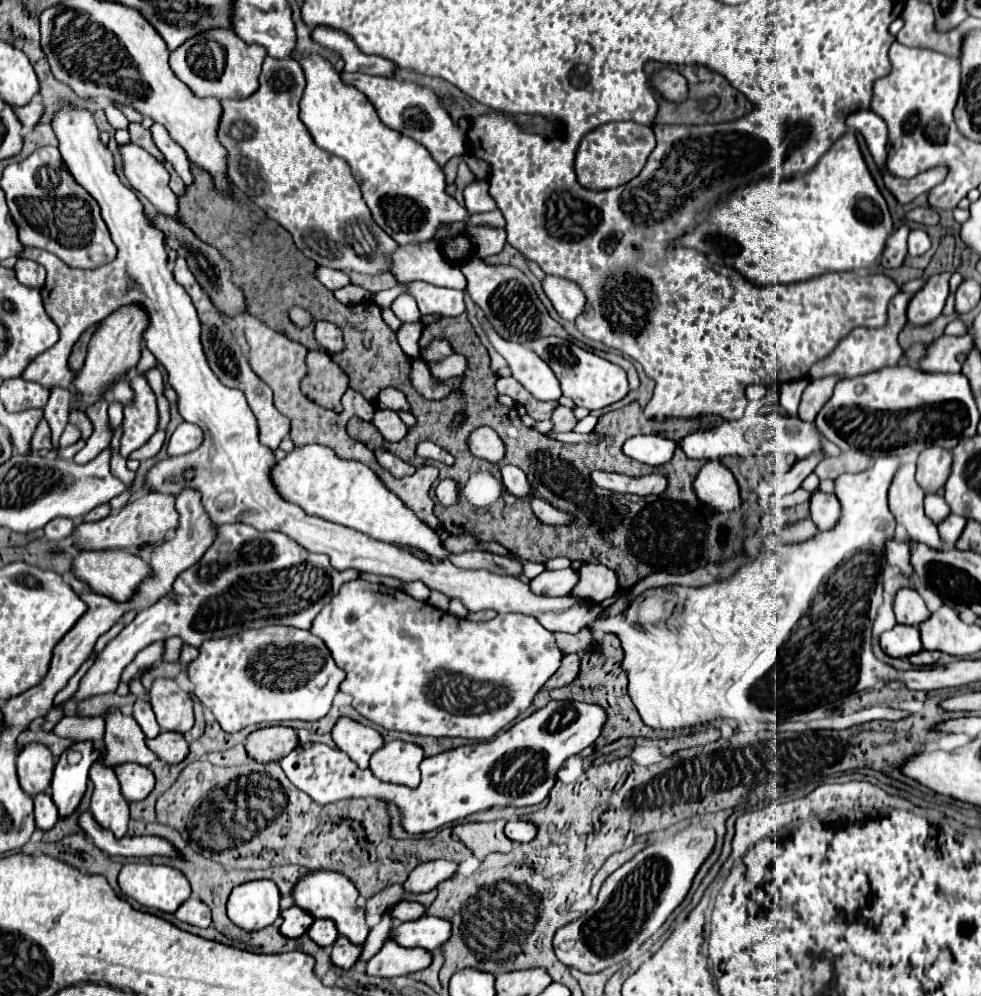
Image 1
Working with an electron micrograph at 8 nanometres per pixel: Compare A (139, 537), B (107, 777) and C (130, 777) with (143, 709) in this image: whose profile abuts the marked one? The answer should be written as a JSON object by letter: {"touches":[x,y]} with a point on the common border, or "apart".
{"A":"apart","B":"apart","C":"apart"}

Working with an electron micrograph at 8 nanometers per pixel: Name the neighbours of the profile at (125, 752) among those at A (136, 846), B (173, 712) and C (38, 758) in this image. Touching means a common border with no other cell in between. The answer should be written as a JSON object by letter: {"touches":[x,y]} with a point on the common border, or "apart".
{"A":"apart","B":"apart","C":"apart"}

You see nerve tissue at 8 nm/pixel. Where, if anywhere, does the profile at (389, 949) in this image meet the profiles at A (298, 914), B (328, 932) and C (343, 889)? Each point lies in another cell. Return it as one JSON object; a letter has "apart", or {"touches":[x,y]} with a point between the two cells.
{"A":"apart","B":"apart","C":"apart"}

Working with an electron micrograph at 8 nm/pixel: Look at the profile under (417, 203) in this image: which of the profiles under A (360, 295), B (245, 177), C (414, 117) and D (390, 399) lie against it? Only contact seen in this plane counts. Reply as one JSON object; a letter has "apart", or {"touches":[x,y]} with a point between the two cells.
{"A":"apart","B":{"touches":[338,157]},"C":{"touches":[386,124]},"D":"apart"}

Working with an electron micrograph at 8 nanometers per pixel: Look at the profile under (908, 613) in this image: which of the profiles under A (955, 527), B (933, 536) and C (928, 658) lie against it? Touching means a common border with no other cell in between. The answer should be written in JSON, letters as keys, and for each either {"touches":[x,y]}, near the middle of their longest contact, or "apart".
{"A":"apart","B":"apart","C":"apart"}

